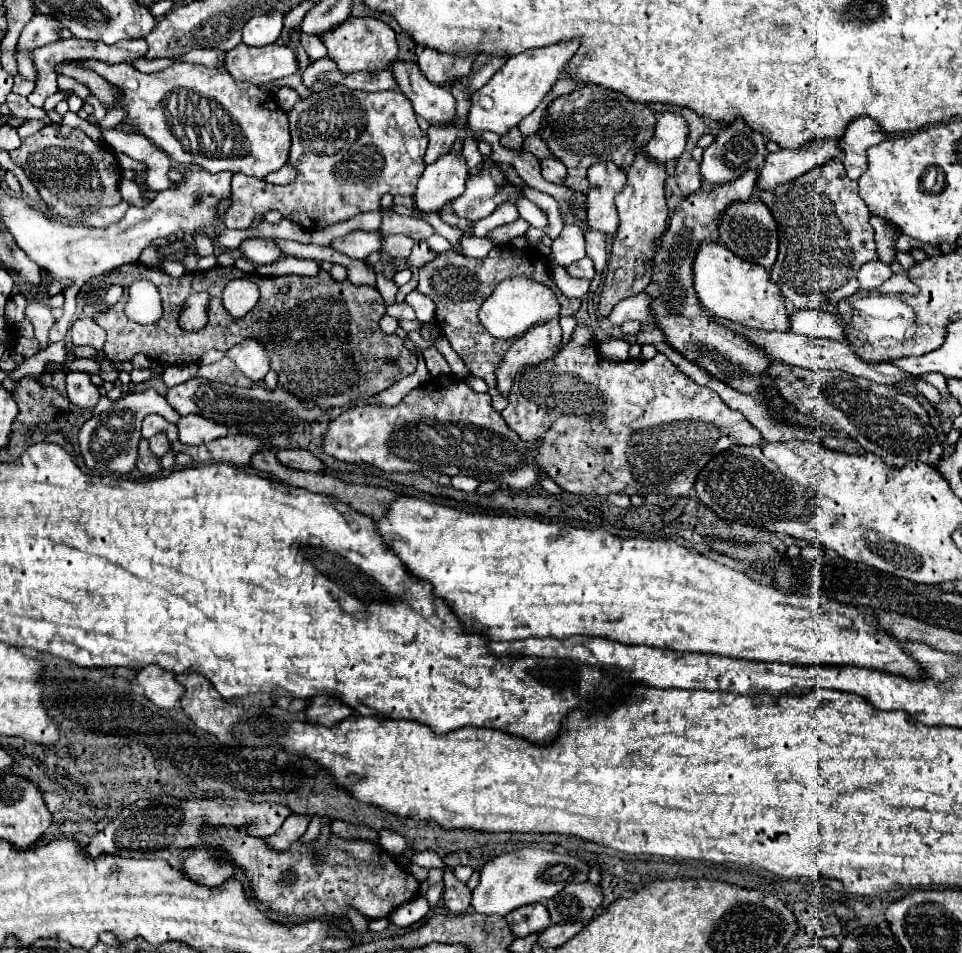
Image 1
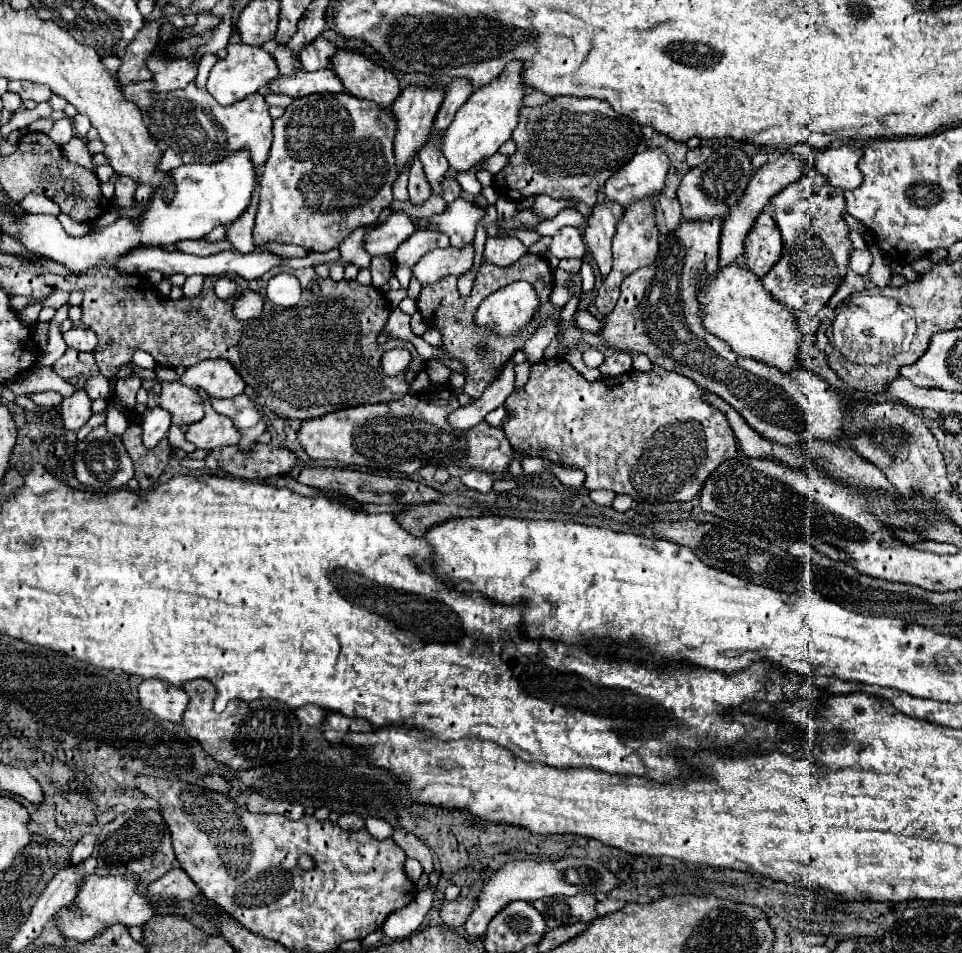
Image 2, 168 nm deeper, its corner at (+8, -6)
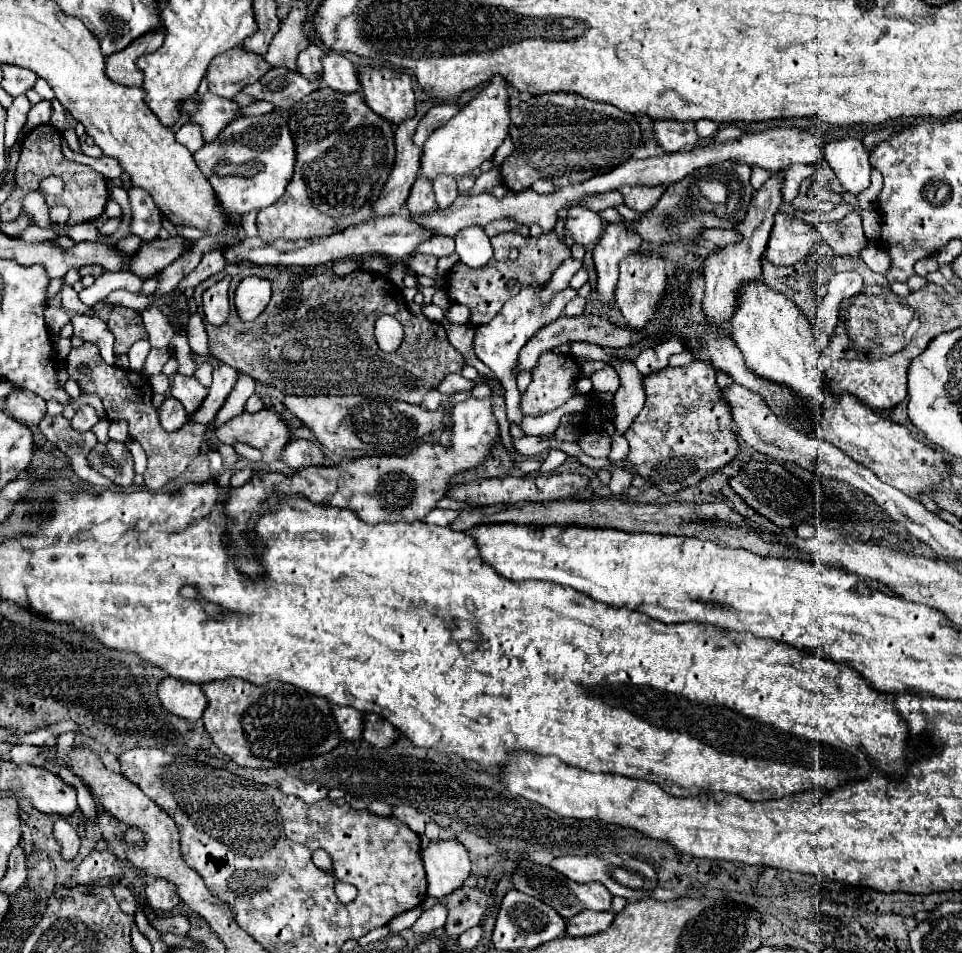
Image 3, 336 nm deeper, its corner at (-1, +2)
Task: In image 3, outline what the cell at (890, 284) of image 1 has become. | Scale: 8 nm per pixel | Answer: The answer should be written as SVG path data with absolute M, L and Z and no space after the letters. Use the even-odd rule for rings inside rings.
M927 257L927 259L921 259L915 263L915 275L919 275L919 277L925 277L927 273L937 271L937 269L939 269L939 265L933 257Z

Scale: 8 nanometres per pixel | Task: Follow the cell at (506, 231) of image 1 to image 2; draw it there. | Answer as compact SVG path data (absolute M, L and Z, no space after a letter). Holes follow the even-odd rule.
M468 245L464 249L454 249L454 247L446 247L446 249L434 249L428 255L424 255L414 267L412 267L412 275L422 283L422 285L430 285L436 283L438 279L444 279L448 275L462 275L470 269L474 261L474 247Z

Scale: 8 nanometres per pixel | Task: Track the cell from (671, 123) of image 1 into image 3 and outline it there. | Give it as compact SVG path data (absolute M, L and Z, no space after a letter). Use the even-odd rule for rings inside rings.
M621 185L617 189L625 197L625 205L635 211L649 211L665 193L665 185Z

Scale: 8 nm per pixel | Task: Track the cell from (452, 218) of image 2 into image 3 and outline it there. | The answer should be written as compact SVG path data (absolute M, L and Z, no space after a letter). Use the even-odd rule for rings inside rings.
M467 227L461 229L455 235L455 243L457 243L457 253L461 257L461 263L465 263L467 267L483 267L493 251L491 251L491 241L485 235L483 227Z

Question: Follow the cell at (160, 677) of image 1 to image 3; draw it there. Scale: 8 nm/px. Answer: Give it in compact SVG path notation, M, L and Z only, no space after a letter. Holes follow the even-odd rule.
M165 677L157 685L157 697L169 713L189 721L199 721L207 707L207 697L197 683L179 681L173 677Z

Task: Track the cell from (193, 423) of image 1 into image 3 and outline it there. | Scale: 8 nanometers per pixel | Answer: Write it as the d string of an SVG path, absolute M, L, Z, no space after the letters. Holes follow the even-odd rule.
M263 409L259 413L241 413L241 415L229 419L227 423L223 423L223 425L219 425L215 429L215 437L221 443L227 443L227 445L233 445L235 441L243 441L243 443L247 443L251 447L257 447L263 453L263 461L271 463L271 461L277 459L277 455L289 443L289 427L277 417L275 411Z

